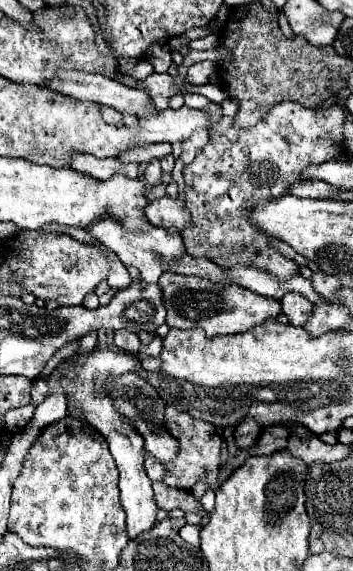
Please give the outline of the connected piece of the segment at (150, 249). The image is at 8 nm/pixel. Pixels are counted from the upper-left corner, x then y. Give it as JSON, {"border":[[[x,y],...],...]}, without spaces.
{"border":[[[102,220],[102,222],[96,222],[96,226],[88,228],[88,232],[94,238],[98,238],[100,244],[110,248],[126,266],[134,266],[140,272],[140,278],[150,284],[150,282],[158,282],[158,278],[168,270],[168,266],[186,254],[186,248],[182,244],[180,232],[174,226],[172,228],[156,228],[156,226],[148,224],[146,228],[148,230],[144,230],[142,234],[130,234],[130,232],[122,230],[122,226],[118,226],[118,222]]]}

